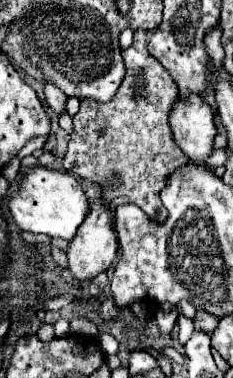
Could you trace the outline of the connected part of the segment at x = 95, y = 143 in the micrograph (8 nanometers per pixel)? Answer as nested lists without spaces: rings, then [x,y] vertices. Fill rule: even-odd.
[[[145,30],[135,32],[133,44],[123,50],[123,62],[127,74],[109,102],[95,102],[91,98],[81,100],[81,110],[73,118],[75,128],[69,138],[63,166],[69,174],[89,178],[97,186],[105,188],[103,198],[113,200],[117,196],[127,196],[151,220],[163,222],[167,218],[167,210],[161,204],[159,192],[163,190],[167,176],[187,164],[187,156],[175,144],[167,120],[177,96],[177,84],[147,52]],[[99,132],[103,134],[99,136]],[[113,176],[121,178],[119,188],[109,188],[109,180]]]

